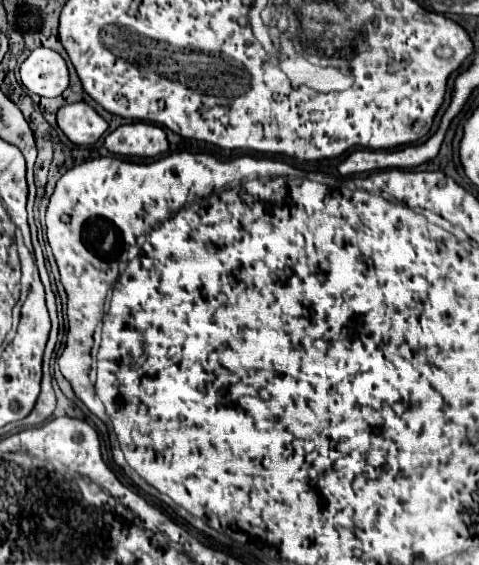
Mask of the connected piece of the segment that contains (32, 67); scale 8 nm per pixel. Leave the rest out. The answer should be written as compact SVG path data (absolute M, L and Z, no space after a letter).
M34 49L20 67L22 83L40 97L60 97L68 87L66 61L52 49Z

